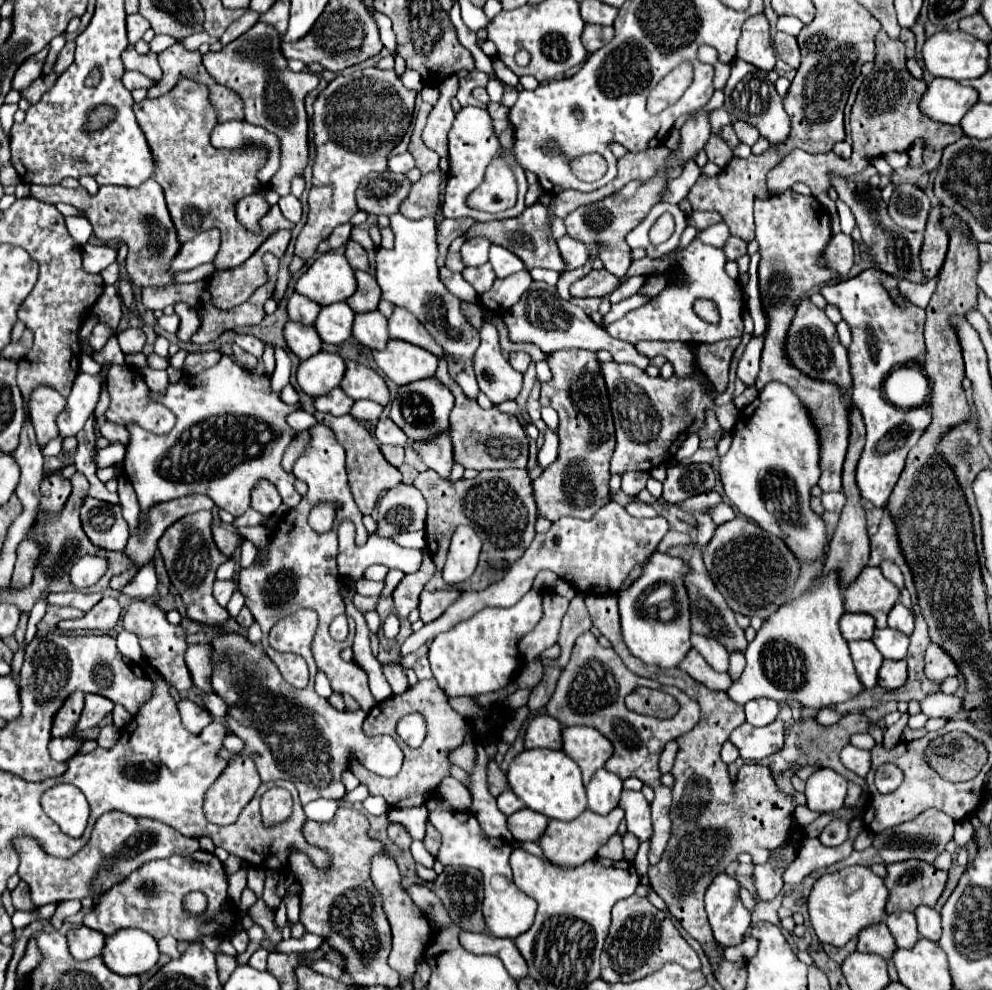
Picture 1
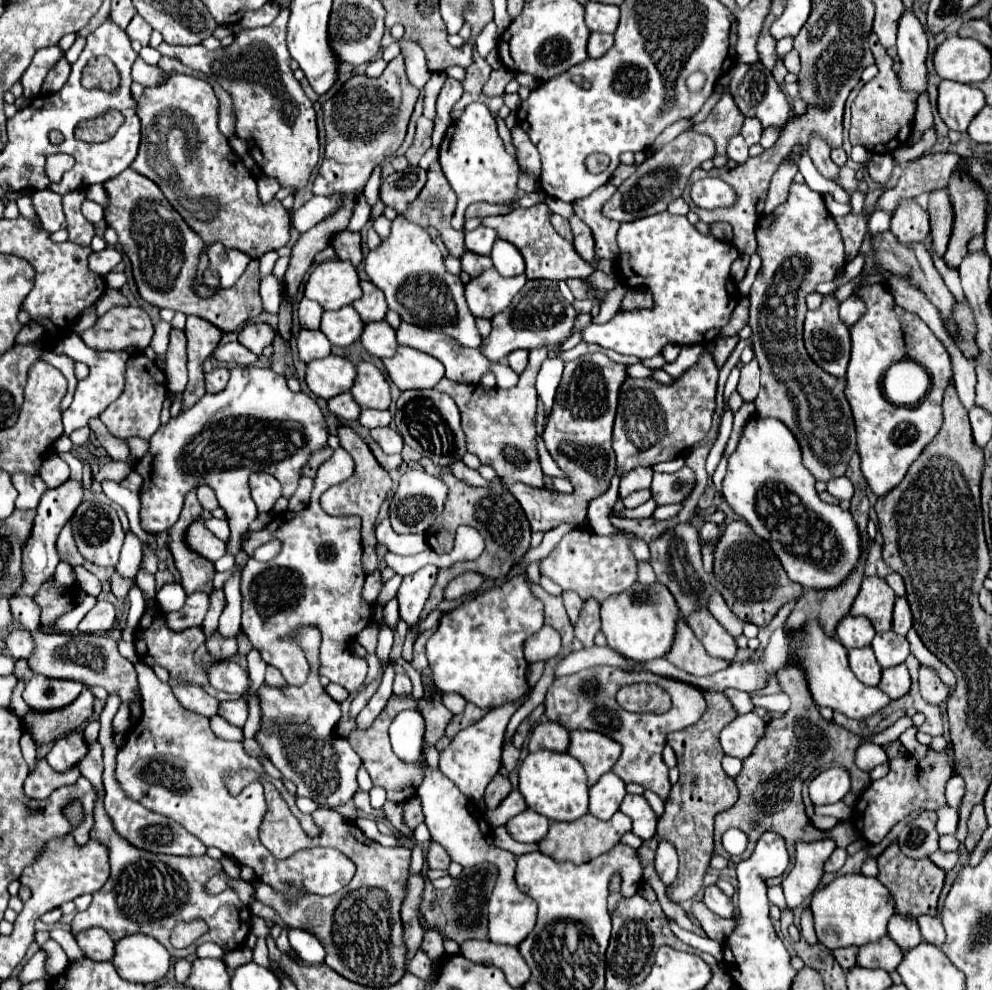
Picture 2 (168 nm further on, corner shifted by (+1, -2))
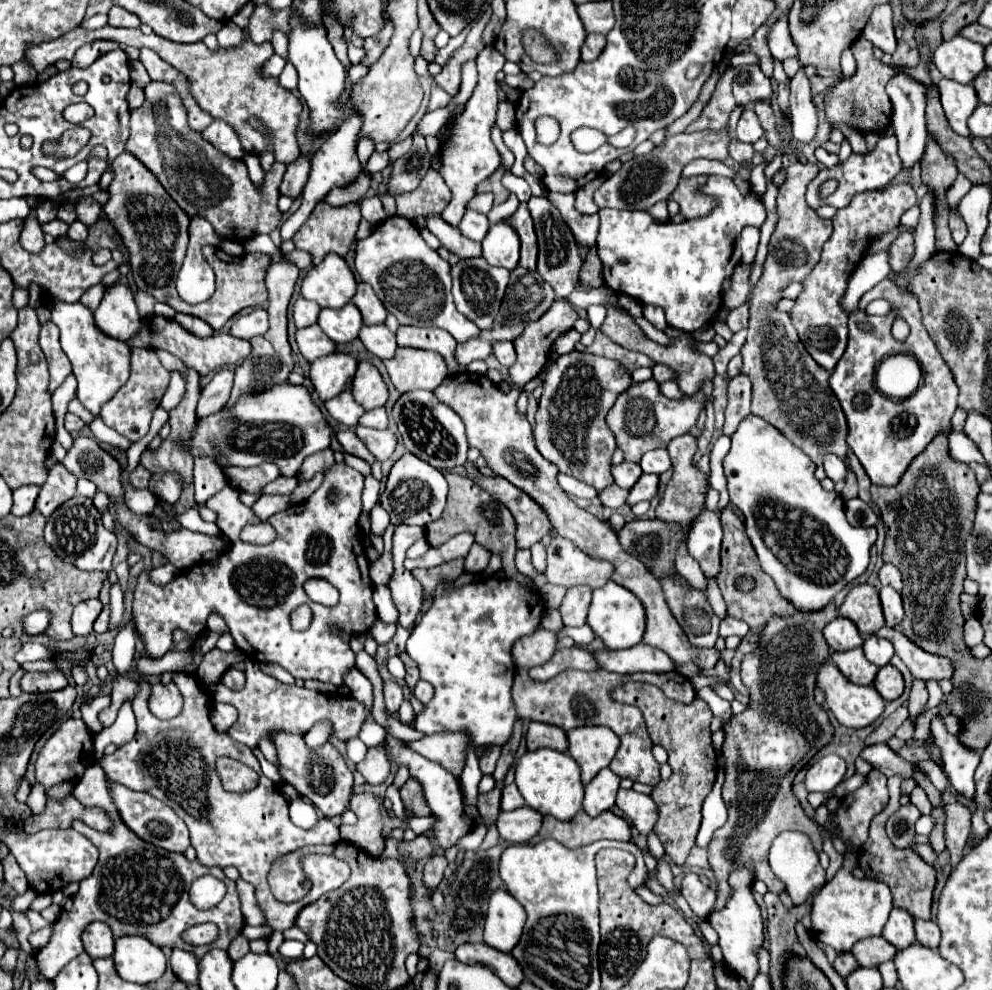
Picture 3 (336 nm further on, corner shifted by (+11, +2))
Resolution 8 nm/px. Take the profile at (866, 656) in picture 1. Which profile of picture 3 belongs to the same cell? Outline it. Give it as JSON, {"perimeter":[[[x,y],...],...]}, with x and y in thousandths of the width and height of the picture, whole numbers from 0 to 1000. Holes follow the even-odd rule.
{"perimeter":[[[860,655],[854,659],[842,659],[838,663],[838,669],[862,691],[878,691],[884,683],[884,673],[874,669],[868,655]]]}

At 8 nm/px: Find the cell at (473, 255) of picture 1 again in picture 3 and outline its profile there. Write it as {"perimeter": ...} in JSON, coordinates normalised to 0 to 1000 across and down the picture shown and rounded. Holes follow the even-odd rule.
{"perimeter":[[[469,214],[467,222],[463,224],[463,232],[467,234],[467,238],[479,242],[479,244],[485,244],[493,232],[493,222],[489,216],[483,216],[483,214]]]}

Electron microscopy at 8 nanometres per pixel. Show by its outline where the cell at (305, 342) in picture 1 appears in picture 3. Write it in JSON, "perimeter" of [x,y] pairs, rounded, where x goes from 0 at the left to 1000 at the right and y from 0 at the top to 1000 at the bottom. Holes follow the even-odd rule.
{"perimeter":[[[309,329],[309,331],[301,331],[297,337],[301,356],[311,364],[320,364],[324,360],[330,360],[334,356],[338,356],[338,347],[324,335],[324,331],[318,329]]]}

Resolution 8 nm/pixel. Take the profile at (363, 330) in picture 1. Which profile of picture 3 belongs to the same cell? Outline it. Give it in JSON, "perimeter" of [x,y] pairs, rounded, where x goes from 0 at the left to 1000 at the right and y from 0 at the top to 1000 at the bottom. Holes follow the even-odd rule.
{"perimeter":[[[378,327],[378,329],[366,329],[366,333],[362,335],[362,343],[366,345],[366,349],[382,360],[384,364],[394,362],[398,358],[400,345],[398,345],[398,337],[388,329],[388,327]]]}

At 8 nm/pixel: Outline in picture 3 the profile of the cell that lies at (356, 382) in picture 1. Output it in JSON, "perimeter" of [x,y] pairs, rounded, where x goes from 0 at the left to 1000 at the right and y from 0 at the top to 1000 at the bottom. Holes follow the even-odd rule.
{"perimeter":[[[362,366],[354,388],[354,398],[368,414],[382,412],[390,406],[390,390],[374,366]]]}

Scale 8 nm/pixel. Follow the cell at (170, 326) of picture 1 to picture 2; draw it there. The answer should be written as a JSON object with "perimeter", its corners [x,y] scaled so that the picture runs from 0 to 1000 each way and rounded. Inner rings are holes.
{"perimeter":[[[172,333],[168,368],[166,368],[168,390],[174,398],[180,398],[189,390],[189,358],[186,358],[186,337],[182,333]]]}

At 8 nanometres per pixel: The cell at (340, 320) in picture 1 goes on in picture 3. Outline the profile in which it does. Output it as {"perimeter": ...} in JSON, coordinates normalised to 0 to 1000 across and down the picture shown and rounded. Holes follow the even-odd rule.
{"perimeter":[[[352,305],[350,309],[346,309],[342,313],[326,311],[322,315],[320,327],[338,347],[350,347],[360,341],[364,329],[366,329],[366,323],[364,323],[364,315]]]}

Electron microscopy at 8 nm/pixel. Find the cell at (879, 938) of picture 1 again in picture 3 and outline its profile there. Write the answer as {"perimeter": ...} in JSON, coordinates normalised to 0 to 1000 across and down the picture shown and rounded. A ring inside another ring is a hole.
{"perimeter":[[[882,945],[882,947],[872,947],[866,949],[866,954],[860,956],[858,964],[864,968],[866,976],[886,976],[890,972],[900,970],[900,966],[904,964],[904,958],[900,954],[896,954],[890,945]]]}

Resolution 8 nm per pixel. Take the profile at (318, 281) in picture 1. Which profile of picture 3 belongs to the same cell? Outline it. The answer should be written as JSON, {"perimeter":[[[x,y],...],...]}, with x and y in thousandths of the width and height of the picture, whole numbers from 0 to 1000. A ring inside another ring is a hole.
{"perimeter":[[[330,257],[328,263],[320,269],[316,269],[309,279],[305,281],[305,287],[303,287],[303,299],[307,303],[316,303],[320,305],[324,311],[344,311],[348,309],[356,297],[358,297],[358,281],[356,281],[356,275],[352,273],[352,269],[348,267],[348,263],[340,257]]]}

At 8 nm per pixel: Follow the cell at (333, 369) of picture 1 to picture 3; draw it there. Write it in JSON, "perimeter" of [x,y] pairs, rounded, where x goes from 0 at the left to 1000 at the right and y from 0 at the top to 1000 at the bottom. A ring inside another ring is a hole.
{"perimeter":[[[336,356],[314,368],[311,382],[318,390],[320,400],[328,406],[354,390],[358,374],[360,374],[360,364],[356,360],[346,356]]]}

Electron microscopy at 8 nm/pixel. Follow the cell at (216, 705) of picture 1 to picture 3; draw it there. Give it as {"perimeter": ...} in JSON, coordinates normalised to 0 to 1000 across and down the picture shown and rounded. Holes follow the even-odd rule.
{"perimeter":[[[215,709],[215,713],[213,713],[213,729],[215,729],[217,737],[227,739],[237,727],[239,727],[237,713],[223,711],[223,709]]]}

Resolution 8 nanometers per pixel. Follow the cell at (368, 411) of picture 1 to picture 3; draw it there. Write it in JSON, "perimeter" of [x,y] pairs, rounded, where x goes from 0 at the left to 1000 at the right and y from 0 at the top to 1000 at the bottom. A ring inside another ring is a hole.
{"perimeter":[[[380,412],[380,414],[372,414],[362,422],[362,428],[372,430],[372,432],[390,432],[390,416],[388,412]]]}

